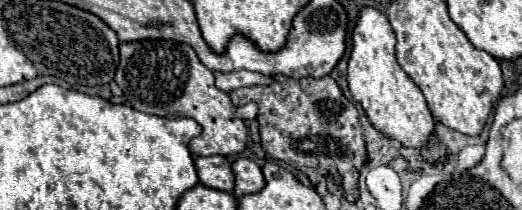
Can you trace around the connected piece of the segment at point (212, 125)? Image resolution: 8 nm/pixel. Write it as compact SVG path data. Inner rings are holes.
M162 39L120 43L120 63L114 81L124 91L128 103L138 111L166 117L192 117L202 127L202 135L190 141L190 151L196 157L238 155L246 147L248 129L244 121L234 117L236 107L228 93L216 89L212 71L200 63L190 45Z

